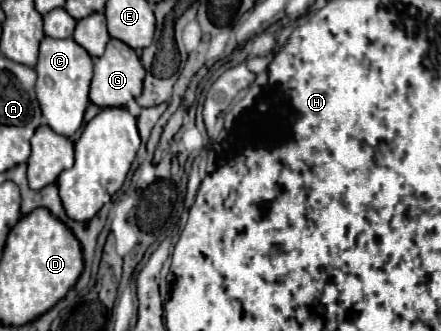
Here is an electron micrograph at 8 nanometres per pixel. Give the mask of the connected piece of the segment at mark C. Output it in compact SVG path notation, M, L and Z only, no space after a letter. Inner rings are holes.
M49 39L41 41L37 71L37 101L41 105L45 123L59 135L71 137L83 123L89 105L89 83L93 77L93 57L75 39Z

